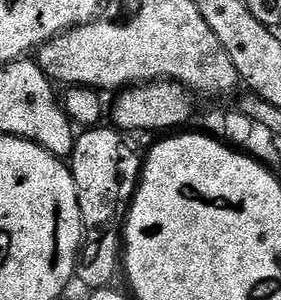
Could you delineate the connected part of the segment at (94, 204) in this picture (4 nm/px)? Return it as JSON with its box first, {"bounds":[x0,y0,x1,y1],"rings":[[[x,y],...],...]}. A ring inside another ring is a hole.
{"bounds":[70,126,142,229],"rings":[[[93,126],[81,131],[70,157],[74,186],[78,190],[78,202],[84,215],[85,229],[100,228],[104,216],[116,216],[120,212],[120,195],[124,192],[124,180],[135,185],[142,175],[142,152],[136,149],[135,135],[121,132],[115,126]]]}

